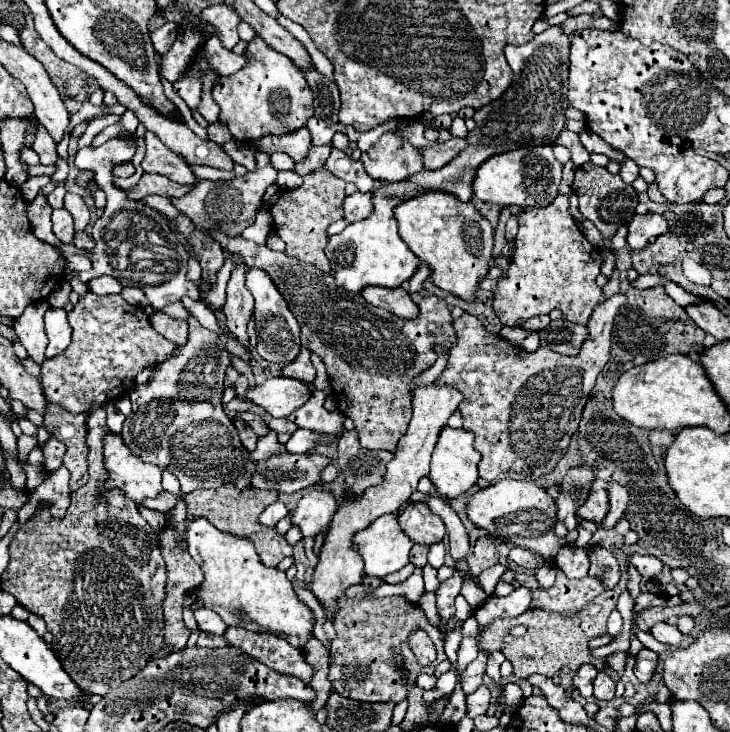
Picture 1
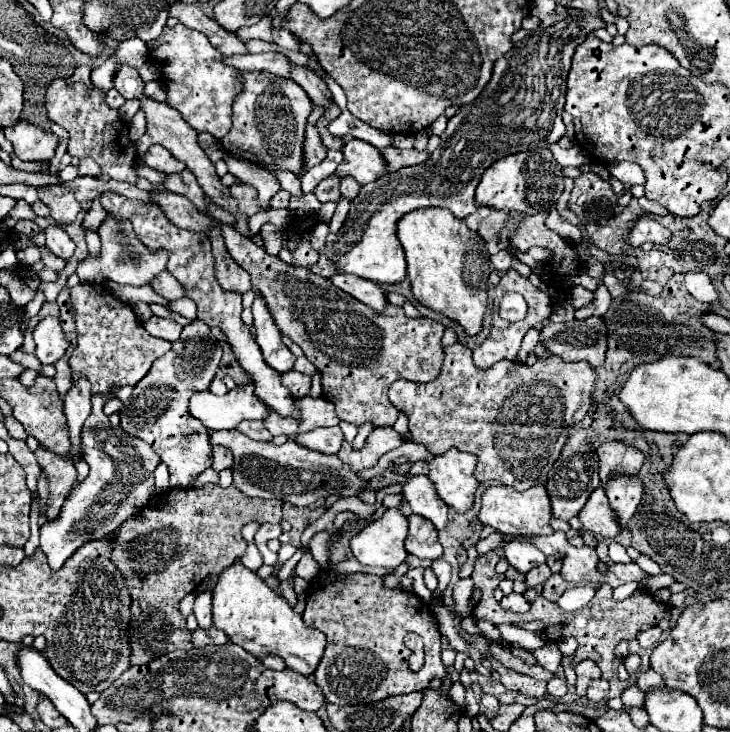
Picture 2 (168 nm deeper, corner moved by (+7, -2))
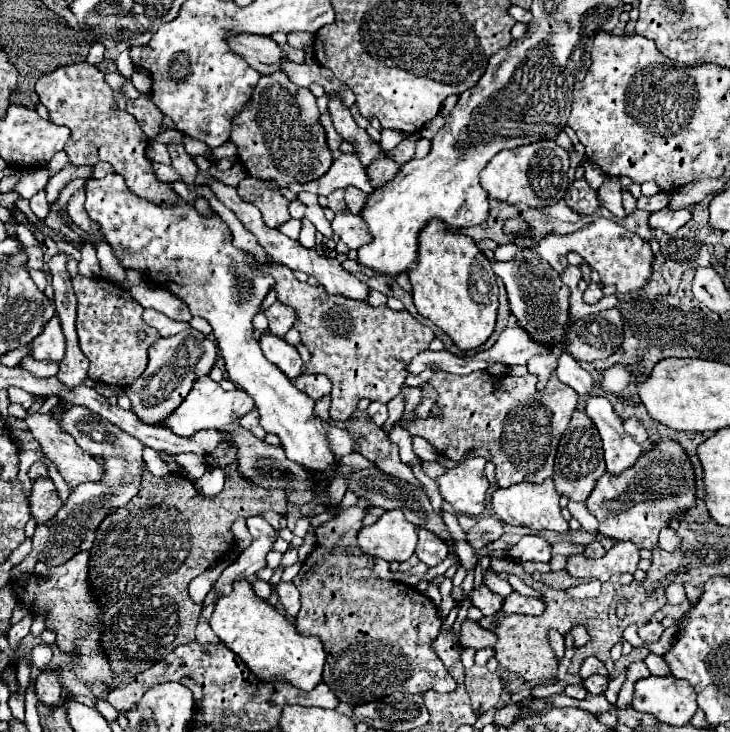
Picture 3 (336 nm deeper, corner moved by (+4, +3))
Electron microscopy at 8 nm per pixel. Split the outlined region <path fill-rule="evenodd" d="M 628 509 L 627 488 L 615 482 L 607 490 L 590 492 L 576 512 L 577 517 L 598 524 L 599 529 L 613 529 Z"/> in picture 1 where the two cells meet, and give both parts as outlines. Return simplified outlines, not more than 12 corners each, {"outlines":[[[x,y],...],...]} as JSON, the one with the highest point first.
{"outlines":[[[608,487],[608,513],[599,529],[613,529],[628,509],[627,488]],[[608,490],[590,492],[577,517],[601,523],[608,513]]]}

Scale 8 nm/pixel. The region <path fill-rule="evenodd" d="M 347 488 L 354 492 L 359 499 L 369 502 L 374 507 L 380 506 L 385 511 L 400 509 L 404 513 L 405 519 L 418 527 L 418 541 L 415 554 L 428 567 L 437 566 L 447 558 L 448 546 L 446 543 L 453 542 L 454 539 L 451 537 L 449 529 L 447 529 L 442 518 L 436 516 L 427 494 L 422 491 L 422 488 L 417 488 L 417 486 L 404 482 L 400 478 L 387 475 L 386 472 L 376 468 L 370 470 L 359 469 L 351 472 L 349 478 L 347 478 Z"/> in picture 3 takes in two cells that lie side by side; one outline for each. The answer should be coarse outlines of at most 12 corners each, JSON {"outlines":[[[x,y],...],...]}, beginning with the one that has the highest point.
{"outlines":[[[376,468],[359,469],[347,488],[444,543],[454,541],[422,488]],[[418,528],[415,554],[428,567],[447,558],[448,546]]]}

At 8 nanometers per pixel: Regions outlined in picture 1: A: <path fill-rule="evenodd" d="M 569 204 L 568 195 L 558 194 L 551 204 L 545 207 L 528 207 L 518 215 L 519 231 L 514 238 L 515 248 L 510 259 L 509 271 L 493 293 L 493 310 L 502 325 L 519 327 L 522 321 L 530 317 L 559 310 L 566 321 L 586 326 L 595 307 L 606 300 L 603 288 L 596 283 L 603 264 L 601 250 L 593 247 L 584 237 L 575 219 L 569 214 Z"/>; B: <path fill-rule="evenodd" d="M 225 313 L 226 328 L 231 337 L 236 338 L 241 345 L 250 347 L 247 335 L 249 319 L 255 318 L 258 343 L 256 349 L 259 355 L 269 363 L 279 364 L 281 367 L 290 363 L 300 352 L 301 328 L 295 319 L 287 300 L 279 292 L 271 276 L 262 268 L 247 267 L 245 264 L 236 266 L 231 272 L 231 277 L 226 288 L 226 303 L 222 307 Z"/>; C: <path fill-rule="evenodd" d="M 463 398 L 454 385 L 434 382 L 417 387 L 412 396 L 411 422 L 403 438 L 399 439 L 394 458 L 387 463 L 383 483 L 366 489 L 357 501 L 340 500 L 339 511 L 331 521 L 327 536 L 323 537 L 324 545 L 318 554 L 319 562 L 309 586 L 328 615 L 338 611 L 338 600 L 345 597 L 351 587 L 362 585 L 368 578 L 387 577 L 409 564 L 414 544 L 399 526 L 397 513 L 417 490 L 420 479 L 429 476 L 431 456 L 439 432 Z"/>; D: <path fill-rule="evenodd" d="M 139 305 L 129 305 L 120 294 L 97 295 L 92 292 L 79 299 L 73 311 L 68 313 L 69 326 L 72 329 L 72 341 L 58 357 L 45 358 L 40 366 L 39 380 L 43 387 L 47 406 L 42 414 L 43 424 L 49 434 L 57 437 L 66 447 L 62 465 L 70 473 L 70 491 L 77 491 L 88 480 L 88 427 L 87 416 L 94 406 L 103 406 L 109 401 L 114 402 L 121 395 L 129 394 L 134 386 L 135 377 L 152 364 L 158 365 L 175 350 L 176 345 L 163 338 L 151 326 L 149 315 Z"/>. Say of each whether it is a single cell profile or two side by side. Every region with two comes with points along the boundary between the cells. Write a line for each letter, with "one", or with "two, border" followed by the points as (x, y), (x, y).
A: one
B: two, border (247, 267), (244, 285), (253, 300), (252, 316)
C: two, border (396, 514), (378, 516), (351, 538), (367, 578)
D: two, border (48, 403), (55, 403), (71, 413), (87, 414)

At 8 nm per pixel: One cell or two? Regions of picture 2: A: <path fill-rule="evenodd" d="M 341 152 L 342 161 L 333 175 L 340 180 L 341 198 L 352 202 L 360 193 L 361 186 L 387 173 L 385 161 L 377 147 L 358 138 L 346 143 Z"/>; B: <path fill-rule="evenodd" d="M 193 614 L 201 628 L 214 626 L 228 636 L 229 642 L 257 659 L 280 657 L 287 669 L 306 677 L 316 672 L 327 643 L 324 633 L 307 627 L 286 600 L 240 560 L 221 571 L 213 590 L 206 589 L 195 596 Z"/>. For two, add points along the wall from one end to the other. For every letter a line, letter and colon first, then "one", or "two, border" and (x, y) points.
A: two, border (340, 180), (344, 176), (349, 175), (360, 186)
B: two, border (213, 590), (211, 603), (213, 625)

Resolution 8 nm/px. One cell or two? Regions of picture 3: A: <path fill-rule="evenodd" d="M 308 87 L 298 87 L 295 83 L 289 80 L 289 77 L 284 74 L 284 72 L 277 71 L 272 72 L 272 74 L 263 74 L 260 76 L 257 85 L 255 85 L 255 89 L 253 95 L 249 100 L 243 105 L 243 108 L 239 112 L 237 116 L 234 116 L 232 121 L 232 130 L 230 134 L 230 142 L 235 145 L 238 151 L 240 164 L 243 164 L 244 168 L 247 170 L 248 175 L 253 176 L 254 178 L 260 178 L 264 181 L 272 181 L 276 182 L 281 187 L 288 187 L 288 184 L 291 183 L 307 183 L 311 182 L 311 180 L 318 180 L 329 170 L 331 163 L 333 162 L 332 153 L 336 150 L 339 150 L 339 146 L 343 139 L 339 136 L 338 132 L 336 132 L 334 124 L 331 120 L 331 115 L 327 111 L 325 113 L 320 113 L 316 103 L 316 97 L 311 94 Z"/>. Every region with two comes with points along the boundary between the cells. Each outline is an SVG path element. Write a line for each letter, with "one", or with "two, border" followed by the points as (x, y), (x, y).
A: two, border (320, 113), (318, 121), (325, 132), (326, 145), (332, 152)

